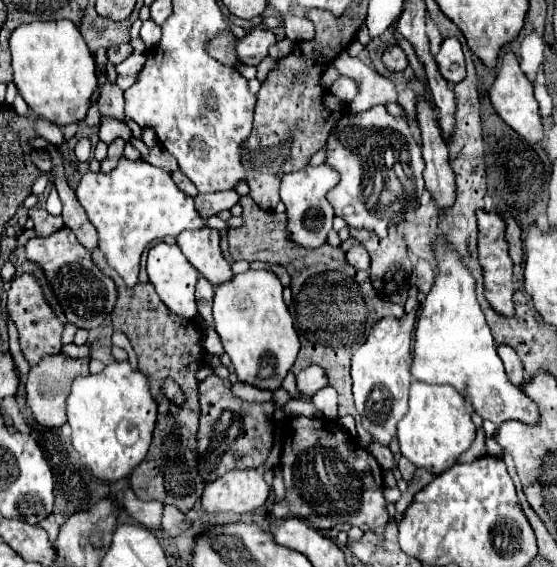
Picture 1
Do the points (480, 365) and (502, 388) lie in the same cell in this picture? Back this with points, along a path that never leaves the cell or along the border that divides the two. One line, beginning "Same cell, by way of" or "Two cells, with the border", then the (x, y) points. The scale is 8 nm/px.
Same cell, by way of (487, 379)

